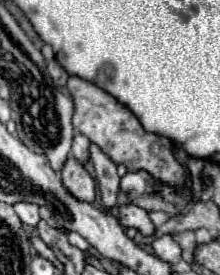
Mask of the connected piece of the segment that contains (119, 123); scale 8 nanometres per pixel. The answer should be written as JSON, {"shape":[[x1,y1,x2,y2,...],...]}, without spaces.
{"shape":[[70,77,68,79,68,91,70,91,72,99,74,99,74,117,72,117,74,129,80,131,82,135,86,135,92,143,100,145,100,149,114,163,124,163,128,167,128,171,146,169,156,179,164,179,164,183,170,183,174,187,184,185,186,171,176,161,176,157,172,155,172,149,170,149,168,141,164,145,162,137,158,137,156,133,148,133,140,125,136,115,126,105,122,105,118,99,114,99,104,89,96,87,90,81,84,81,80,77]]}

